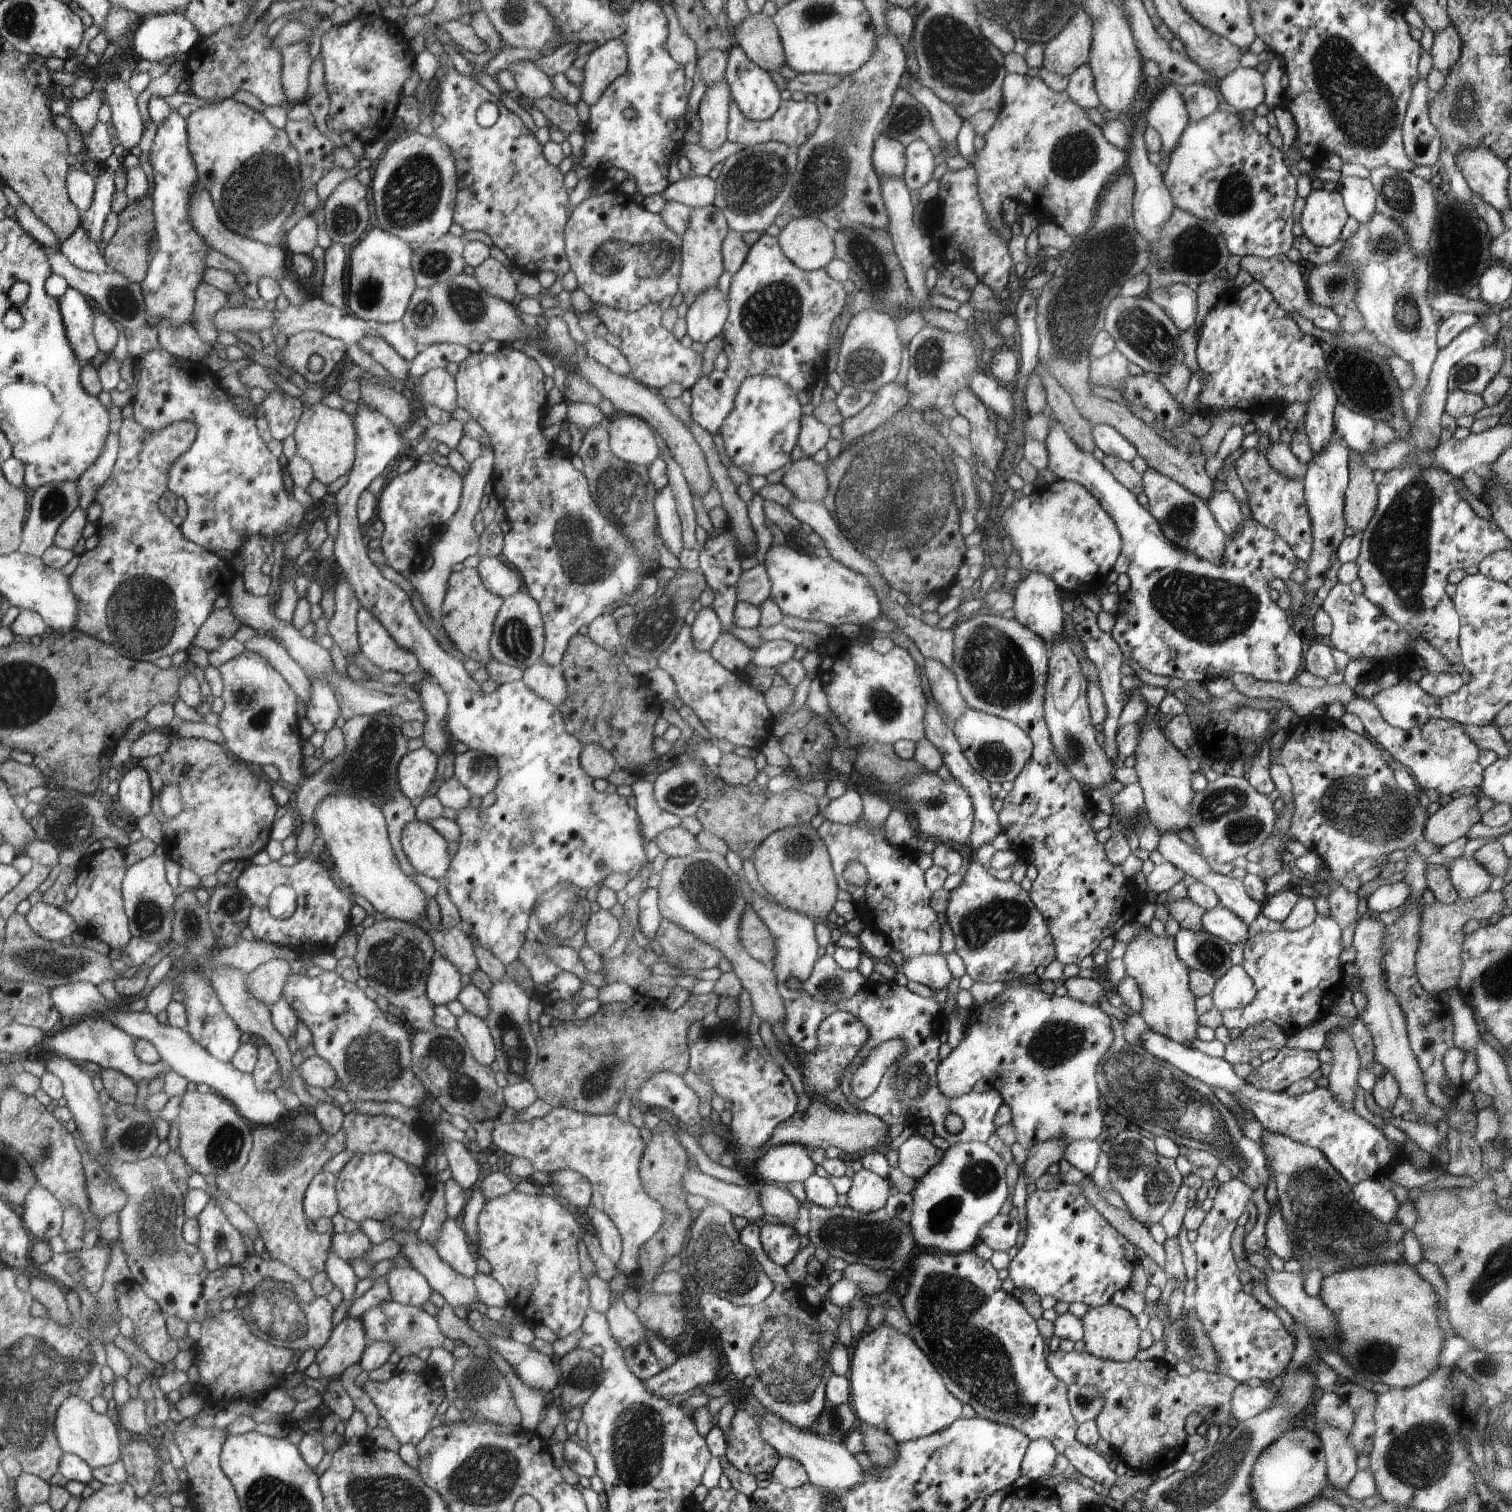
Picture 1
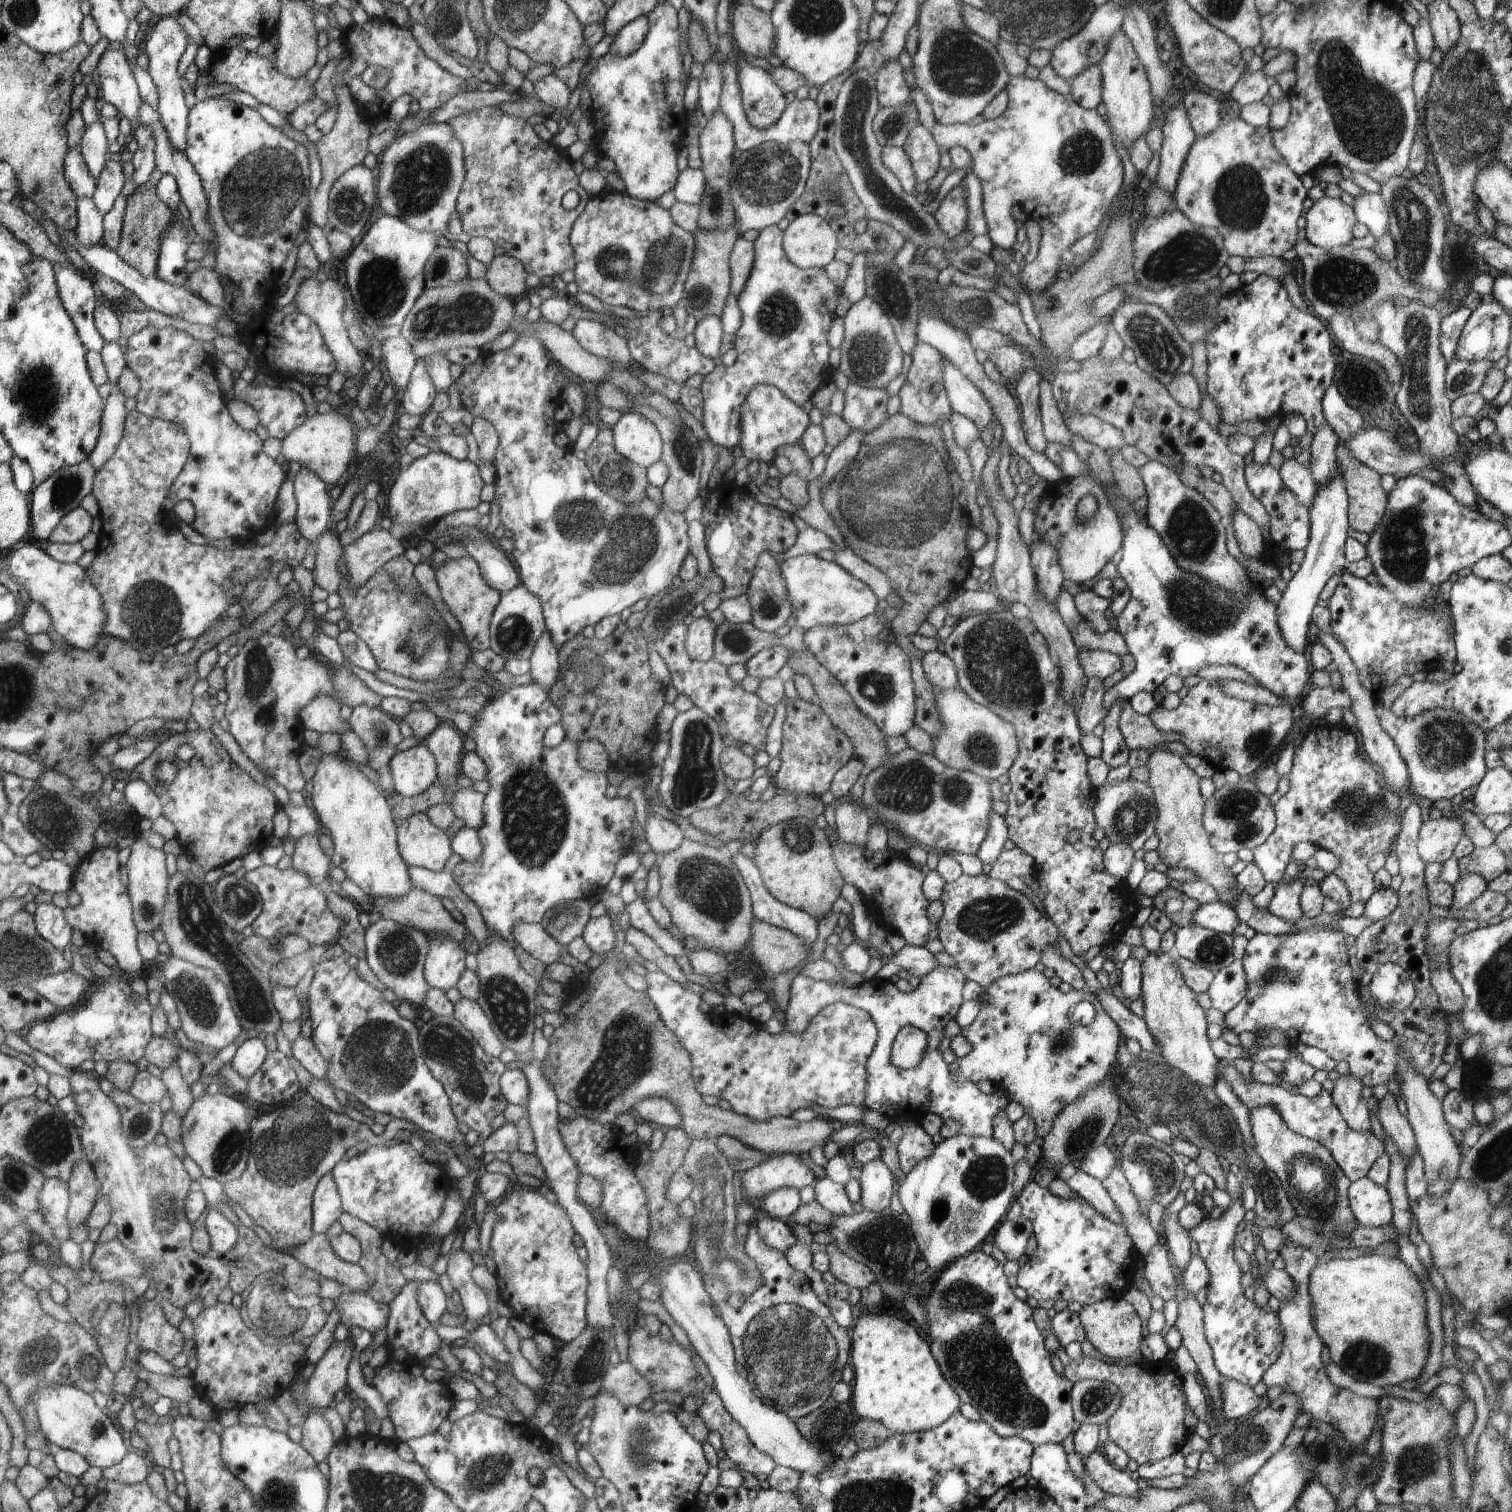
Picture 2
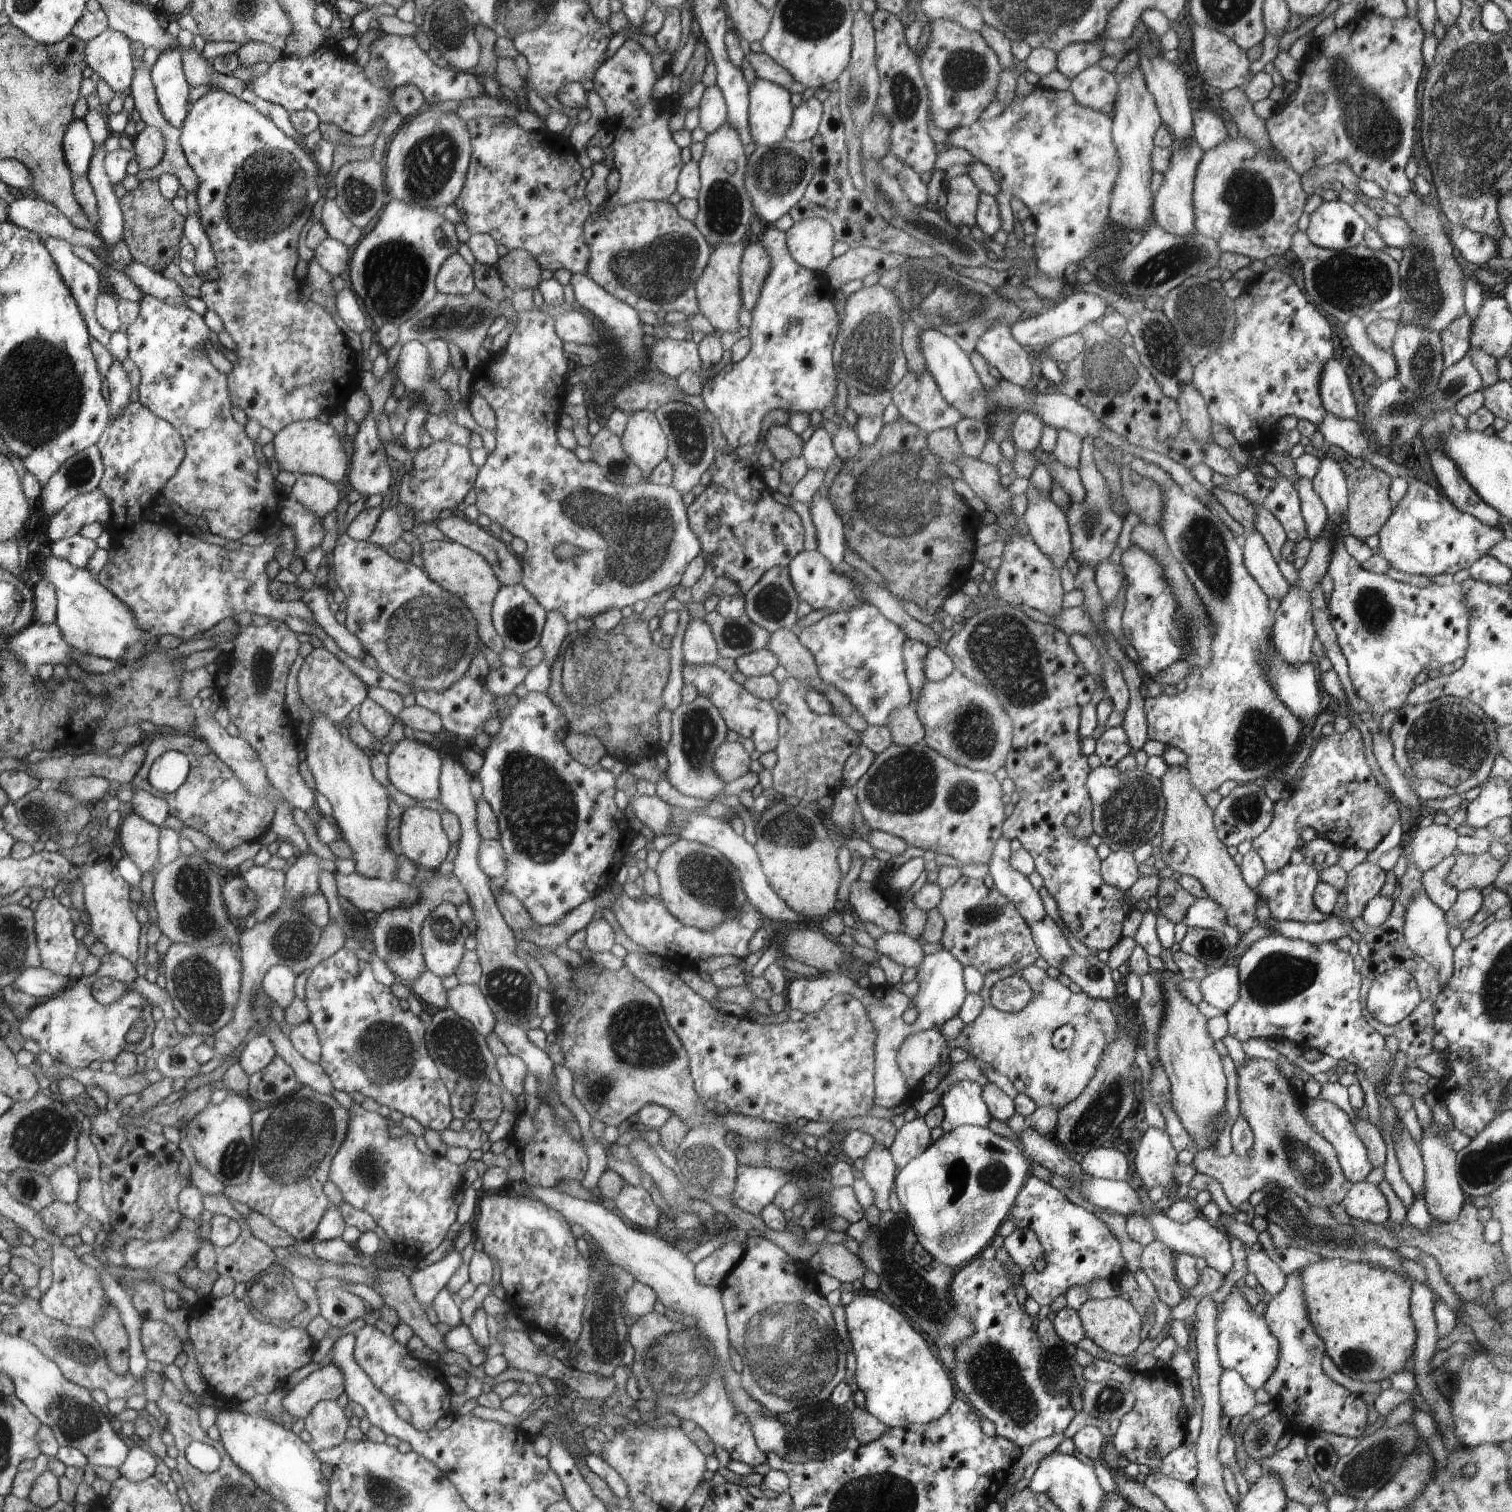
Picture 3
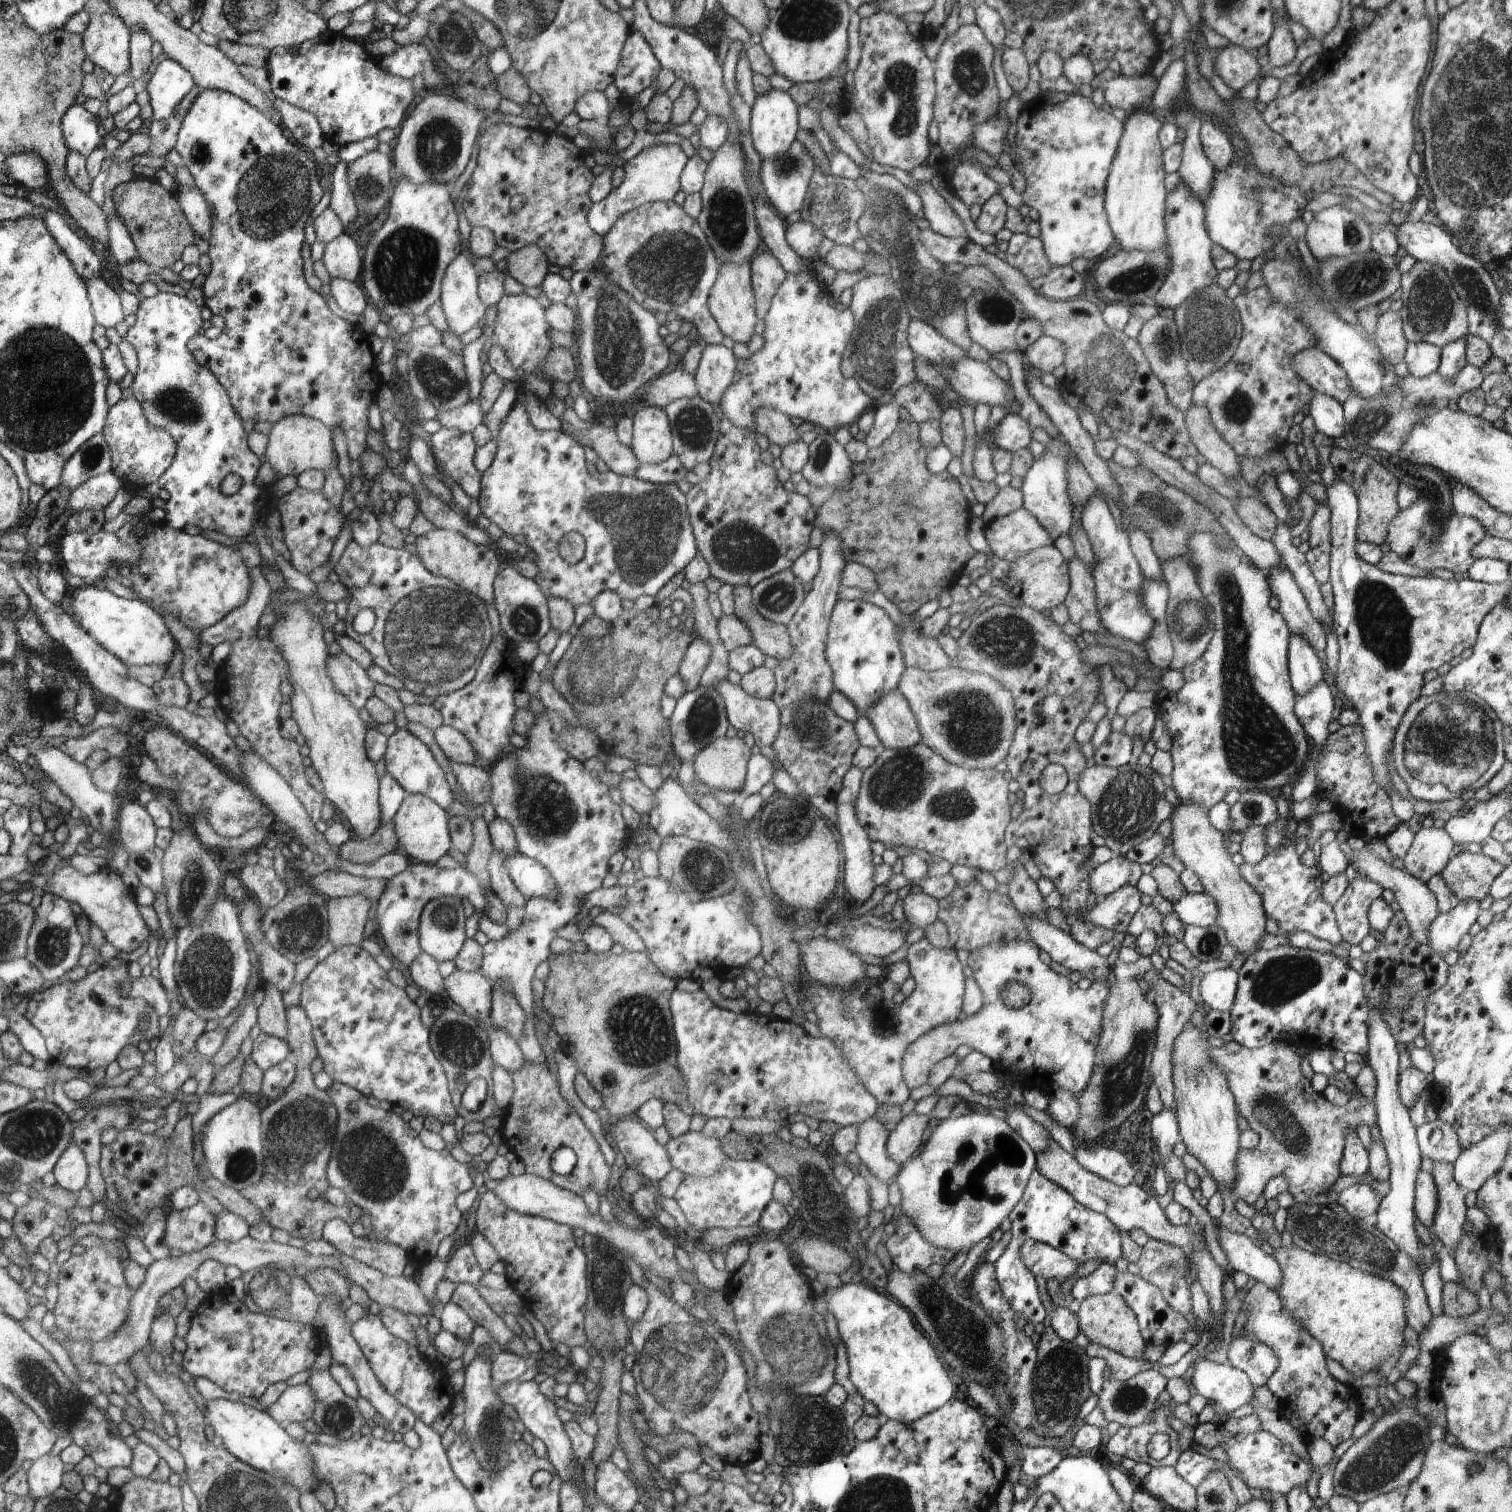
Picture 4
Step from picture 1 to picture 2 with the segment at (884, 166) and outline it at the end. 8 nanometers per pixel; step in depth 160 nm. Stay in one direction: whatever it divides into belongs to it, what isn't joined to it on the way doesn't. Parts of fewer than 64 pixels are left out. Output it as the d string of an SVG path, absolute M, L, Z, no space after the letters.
M886 145L882 147L882 162L898 178L902 188L908 193L921 194L912 163L902 147Z

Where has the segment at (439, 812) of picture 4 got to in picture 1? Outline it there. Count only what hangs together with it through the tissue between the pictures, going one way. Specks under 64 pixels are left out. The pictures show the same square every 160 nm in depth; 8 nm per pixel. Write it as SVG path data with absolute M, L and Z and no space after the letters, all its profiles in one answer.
M412 820L402 828L402 848L419 874L441 881L446 875L450 854L443 835L431 823Z

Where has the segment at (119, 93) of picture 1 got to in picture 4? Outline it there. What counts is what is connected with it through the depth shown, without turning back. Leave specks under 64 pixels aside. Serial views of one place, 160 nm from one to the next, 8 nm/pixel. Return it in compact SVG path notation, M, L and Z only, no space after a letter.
M114 12L88 13L89 24L84 34L84 50L96 71L106 70L114 78L131 68L131 30Z

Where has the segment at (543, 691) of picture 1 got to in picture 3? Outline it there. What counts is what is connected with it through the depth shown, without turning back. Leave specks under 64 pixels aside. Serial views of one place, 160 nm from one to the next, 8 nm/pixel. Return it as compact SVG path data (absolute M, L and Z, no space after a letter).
M550 612L547 614L547 622L543 628L543 636L540 637L540 648L544 648L543 660L553 665L566 636L573 630L573 626L560 612Z

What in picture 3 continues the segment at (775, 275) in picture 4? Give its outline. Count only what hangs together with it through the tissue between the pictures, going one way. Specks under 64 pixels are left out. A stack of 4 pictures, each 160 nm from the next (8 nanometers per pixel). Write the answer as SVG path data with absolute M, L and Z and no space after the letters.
M758 239L748 243L743 250L742 260L742 299L743 308L746 310L754 308L770 269L769 254Z

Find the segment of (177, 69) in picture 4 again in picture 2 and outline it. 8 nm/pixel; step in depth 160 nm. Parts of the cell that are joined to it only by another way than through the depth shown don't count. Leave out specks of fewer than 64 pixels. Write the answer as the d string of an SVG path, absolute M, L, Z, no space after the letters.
M167 16L164 18L154 19L151 23L150 30L146 38L146 48L144 48L146 56L148 56L148 68L154 84L159 92L159 105L157 108L160 115L160 122L166 130L167 137L172 146L180 152L187 149L187 126L188 122L188 106L184 102L184 92L180 88L180 76L178 76L178 62L182 52L186 50L186 32L182 30L182 26L178 24L176 16Z

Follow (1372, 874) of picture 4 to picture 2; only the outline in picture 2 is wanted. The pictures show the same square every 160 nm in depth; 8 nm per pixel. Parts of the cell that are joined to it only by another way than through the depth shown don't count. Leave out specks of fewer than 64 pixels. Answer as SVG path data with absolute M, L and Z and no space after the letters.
M1449 968L1431 971L1430 982L1438 995L1442 1010L1448 1015L1460 1015L1465 1007L1465 996Z

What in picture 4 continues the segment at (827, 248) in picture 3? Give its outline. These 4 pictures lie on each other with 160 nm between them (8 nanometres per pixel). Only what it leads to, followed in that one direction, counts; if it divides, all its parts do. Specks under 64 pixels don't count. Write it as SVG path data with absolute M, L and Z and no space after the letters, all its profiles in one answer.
M799 221L787 224L785 238L792 250L800 254L802 259L812 260L818 256L818 248L825 236L818 227L812 226L812 223Z

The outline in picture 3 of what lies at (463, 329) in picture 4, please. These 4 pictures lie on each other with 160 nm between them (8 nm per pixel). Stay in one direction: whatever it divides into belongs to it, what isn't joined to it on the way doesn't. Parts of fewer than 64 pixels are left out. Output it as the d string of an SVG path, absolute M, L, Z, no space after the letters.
M451 254L435 278L435 286L440 293L465 295L472 292L474 275L470 264L459 254Z

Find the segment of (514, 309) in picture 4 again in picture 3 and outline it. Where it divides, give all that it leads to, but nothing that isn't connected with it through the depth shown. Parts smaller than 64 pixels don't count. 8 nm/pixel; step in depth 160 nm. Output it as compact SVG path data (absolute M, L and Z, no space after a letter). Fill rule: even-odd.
M509 307L503 319L505 322L511 322L511 319L519 318L516 328L511 333L505 352L493 354L486 362L479 362L476 370L471 374L470 392L486 398L489 406L492 406L497 420L496 442L495 448L486 459L486 464L479 468L479 474L475 481L474 492L476 492L476 508L480 514L486 514L491 522L496 522L504 530L508 530L514 537L521 538L527 544L527 550L521 556L524 562L524 582L522 585L527 587L529 591L538 599L547 613L560 612L564 616L564 620L568 620L572 625L578 616L592 619L596 614L603 614L606 610L618 608L622 610L625 606L632 606L639 600L649 601L652 596L664 592L664 590L672 589L674 586L678 588L680 582L683 581L683 575L687 571L687 567L702 553L702 544L699 542L698 536L694 533L694 529L690 526L690 519L687 515L686 506L682 499L682 492L676 490L671 485L656 485L649 483L648 480L640 482L638 486L624 486L624 484L616 483L609 480L605 476L605 469L597 464L594 458L589 462L580 462L574 452L564 450L558 440L556 440L556 426L552 426L550 416L558 416L556 408L550 408L550 404L554 402L544 402L542 398L564 398L564 390L566 389L566 372L568 372L567 353L562 348L563 340L556 334L555 320L548 313L542 310L524 311L516 313ZM562 542L568 542L576 548L580 548L582 552L576 554L576 558L572 560L560 560L556 558L554 548Z

